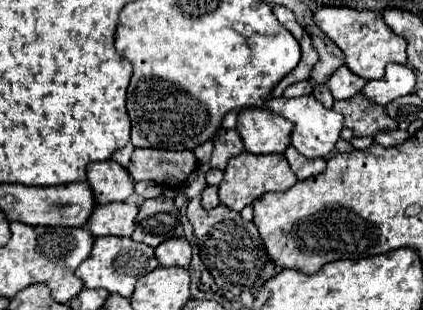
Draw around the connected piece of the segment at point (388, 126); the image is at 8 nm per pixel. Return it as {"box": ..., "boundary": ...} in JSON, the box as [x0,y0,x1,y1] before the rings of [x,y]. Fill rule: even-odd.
{"box":[333,95,397,137],"boundary":[[[353,95],[343,101],[335,101],[333,109],[345,117],[345,127],[349,127],[355,137],[377,135],[379,131],[395,131],[397,123],[389,119],[381,105],[371,103],[363,95]]]}

